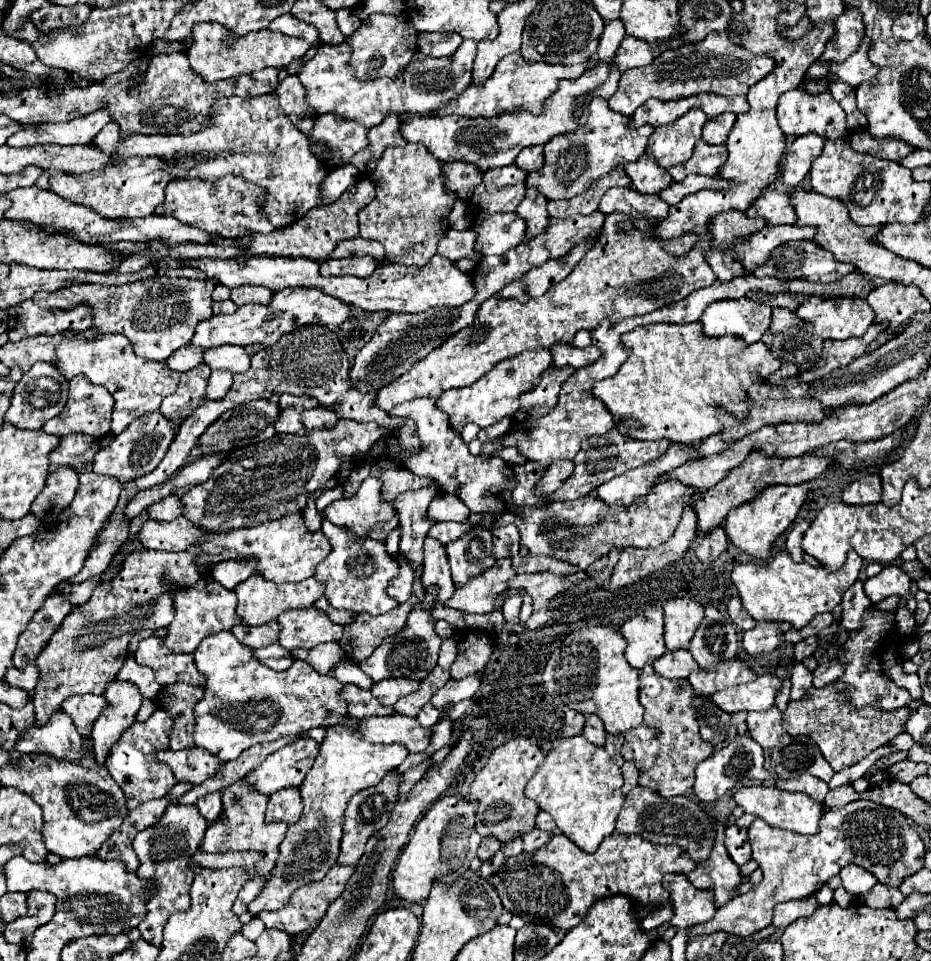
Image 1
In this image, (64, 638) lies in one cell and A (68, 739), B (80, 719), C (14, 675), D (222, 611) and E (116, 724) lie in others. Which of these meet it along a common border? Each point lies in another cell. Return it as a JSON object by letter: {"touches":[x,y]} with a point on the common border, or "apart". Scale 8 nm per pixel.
{"A":{"touches":[48,721]},"B":{"touches":[79,694]},"C":{"touches":[39,678]},"D":{"touches":[174,608]},"E":{"touches":[108,686]}}

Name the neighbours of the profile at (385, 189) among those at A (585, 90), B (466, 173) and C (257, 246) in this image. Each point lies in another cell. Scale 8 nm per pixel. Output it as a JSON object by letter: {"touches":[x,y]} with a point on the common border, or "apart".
{"A":{"touches":[427,149]},"B":{"touches":[444,185]},"C":{"touches":[369,203]}}

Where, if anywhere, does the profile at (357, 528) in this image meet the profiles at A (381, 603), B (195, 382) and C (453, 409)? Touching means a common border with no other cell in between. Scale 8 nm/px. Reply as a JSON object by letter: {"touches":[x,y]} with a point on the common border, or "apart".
{"A":{"touches":[346,530]},"B":"apart","C":"apart"}

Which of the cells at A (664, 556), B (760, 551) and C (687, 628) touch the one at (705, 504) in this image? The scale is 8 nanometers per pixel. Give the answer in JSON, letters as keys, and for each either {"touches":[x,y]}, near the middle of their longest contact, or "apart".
{"A":{"touches":[695,517]},"B":{"touches":[757,496]},"C":"apart"}

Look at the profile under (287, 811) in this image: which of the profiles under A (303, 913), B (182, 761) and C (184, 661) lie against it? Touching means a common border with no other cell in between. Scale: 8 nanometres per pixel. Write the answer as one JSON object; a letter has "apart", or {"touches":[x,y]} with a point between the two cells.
{"A":"apart","B":"apart","C":"apart"}

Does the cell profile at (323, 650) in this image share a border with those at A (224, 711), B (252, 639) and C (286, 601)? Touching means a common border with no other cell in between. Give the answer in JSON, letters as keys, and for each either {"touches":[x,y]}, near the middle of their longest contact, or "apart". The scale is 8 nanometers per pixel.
{"A":{"touches":[312,666]},"B":"apart","C":"apart"}

